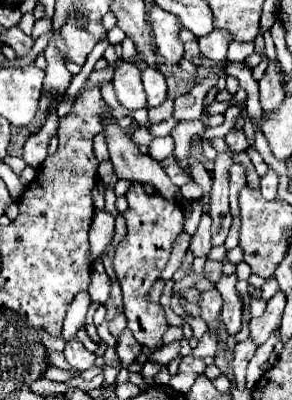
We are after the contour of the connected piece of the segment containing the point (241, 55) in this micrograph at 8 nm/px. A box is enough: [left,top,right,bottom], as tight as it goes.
[228,41,254,61]

